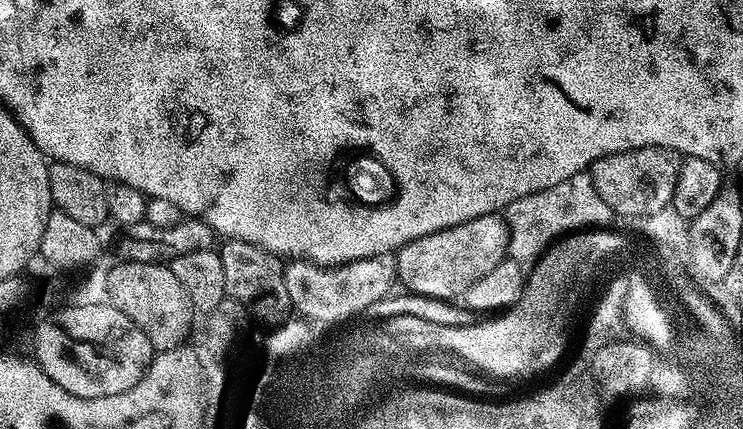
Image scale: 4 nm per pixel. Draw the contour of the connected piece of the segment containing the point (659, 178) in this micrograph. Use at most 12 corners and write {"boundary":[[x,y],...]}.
{"boundary":[[646,146],[598,158],[594,190],[617,217],[671,205],[681,159]]}

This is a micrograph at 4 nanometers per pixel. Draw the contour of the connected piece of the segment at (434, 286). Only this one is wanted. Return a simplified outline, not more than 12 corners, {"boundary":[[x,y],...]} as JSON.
{"boundary":[[503,215],[402,245],[401,285],[463,297],[508,255]]}

